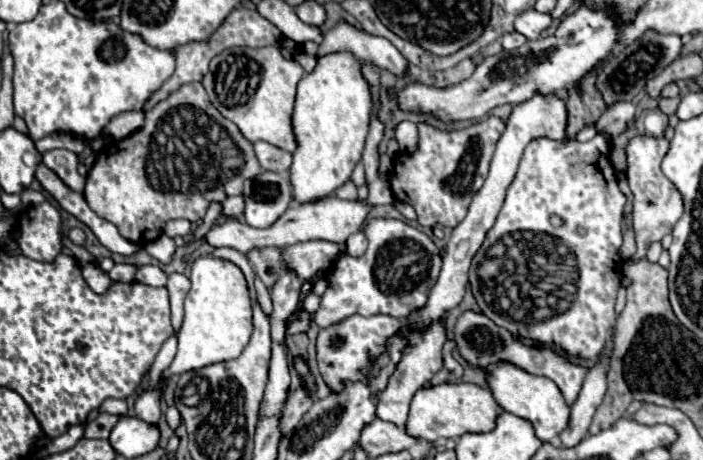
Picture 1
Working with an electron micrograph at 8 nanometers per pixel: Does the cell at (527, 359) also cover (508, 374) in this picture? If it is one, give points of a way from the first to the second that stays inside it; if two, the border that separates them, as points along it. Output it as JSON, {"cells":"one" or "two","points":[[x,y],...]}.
{"cells":"two","points":[[486,372],[488,372],[488,368],[496,364],[511,364],[531,375],[547,377],[547,379],[554,381],[557,386]]}

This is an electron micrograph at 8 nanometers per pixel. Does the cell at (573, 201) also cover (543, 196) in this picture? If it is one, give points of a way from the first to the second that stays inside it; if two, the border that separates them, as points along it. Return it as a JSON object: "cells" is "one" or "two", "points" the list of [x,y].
{"cells":"one","points":[[548,200]]}

